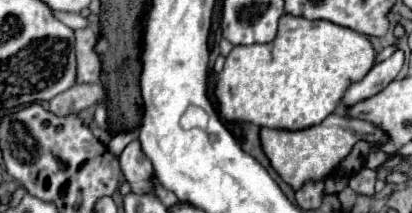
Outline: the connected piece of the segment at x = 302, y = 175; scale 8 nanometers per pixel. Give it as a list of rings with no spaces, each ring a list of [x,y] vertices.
[[[330,114],[318,126],[312,126],[312,128],[306,128],[306,130],[298,130],[298,132],[262,128],[260,130],[260,138],[262,138],[262,148],[264,148],[272,168],[294,190],[300,190],[306,182],[318,182],[318,180],[324,180],[324,178],[332,176],[332,172],[350,154],[350,150],[354,148],[354,144],[358,140],[364,140],[368,144],[380,144],[380,146],[388,142],[386,132],[382,132],[372,122],[348,118],[344,114],[340,114],[340,116],[338,114]]]

